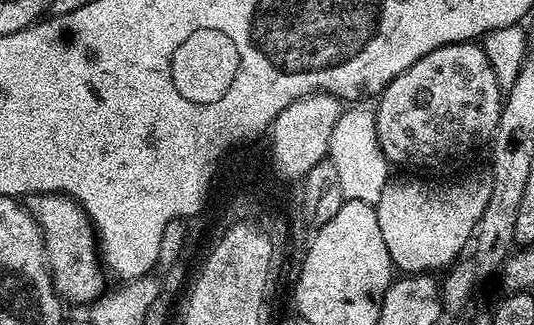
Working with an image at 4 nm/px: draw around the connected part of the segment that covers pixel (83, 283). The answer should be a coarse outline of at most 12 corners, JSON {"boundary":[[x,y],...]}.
{"boundary":[[73,196],[24,207],[42,231],[54,291],[93,304],[107,287],[90,215]]}

